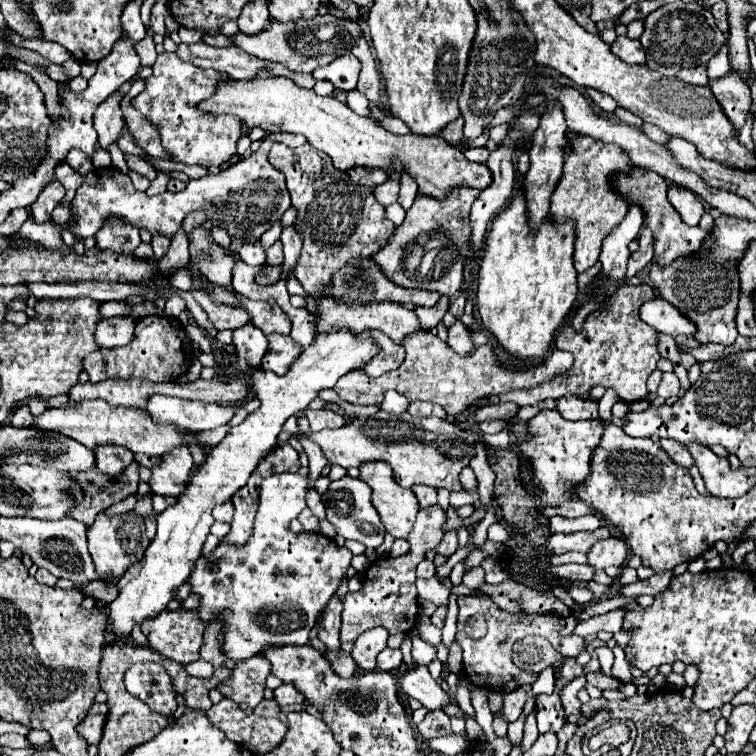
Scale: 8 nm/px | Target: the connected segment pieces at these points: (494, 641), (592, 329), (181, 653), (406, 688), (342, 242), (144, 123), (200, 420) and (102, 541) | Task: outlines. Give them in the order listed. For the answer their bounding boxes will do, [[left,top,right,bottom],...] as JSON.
[[457,593,585,691],[491,283,661,407],[141,609,205,663],[399,667,451,711],[269,143,395,297],[121,79,167,159],[147,395,239,431],[87,511,149,585]]

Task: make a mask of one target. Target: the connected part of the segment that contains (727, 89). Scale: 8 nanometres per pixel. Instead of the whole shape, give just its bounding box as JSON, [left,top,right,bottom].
[709,73,751,133]

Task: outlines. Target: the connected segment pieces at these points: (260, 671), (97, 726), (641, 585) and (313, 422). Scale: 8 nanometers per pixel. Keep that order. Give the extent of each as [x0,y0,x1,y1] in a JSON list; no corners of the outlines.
[[215,655,271,707],[75,703,107,745],[621,571,673,595],[305,409,345,431]]

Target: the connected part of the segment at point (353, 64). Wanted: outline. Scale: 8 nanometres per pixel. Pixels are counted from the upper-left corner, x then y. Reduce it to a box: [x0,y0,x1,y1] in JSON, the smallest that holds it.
[313,53,361,91]

